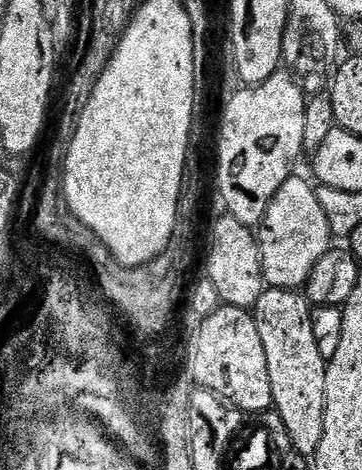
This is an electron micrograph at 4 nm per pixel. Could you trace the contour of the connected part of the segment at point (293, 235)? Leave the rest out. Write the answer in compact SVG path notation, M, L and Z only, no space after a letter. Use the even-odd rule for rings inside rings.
M299 175L290 177L273 197L269 211L263 216L263 224L258 226L263 280L270 288L302 290L317 259L332 248L329 221L325 219L325 211L321 211L321 203L317 203L316 186L308 181Z

